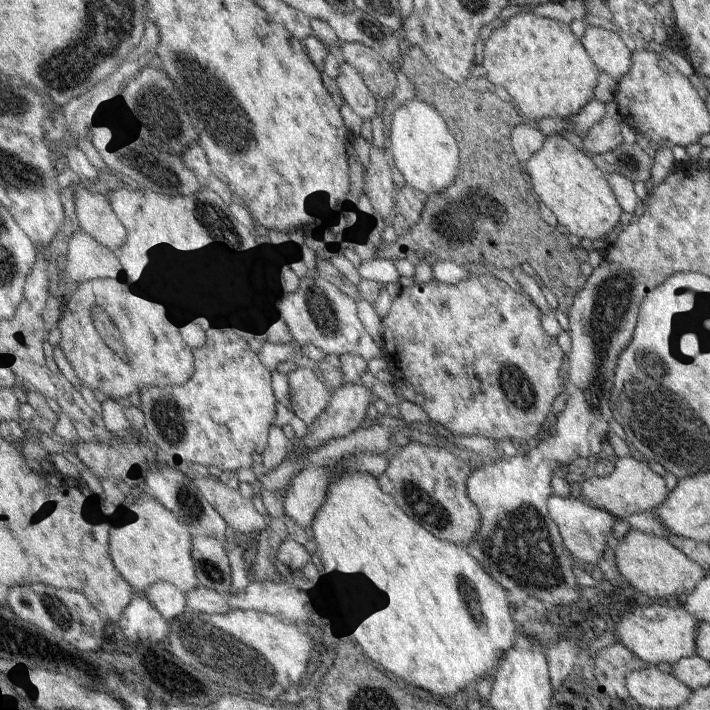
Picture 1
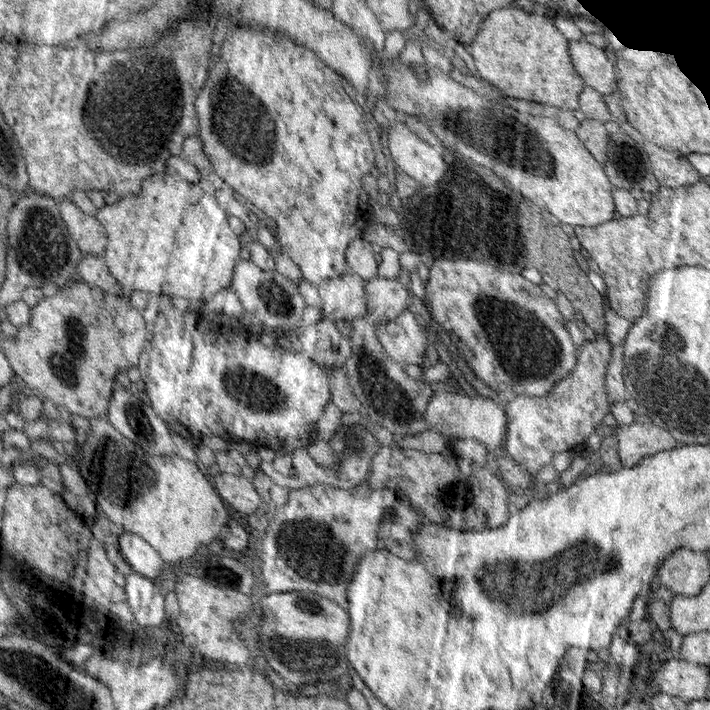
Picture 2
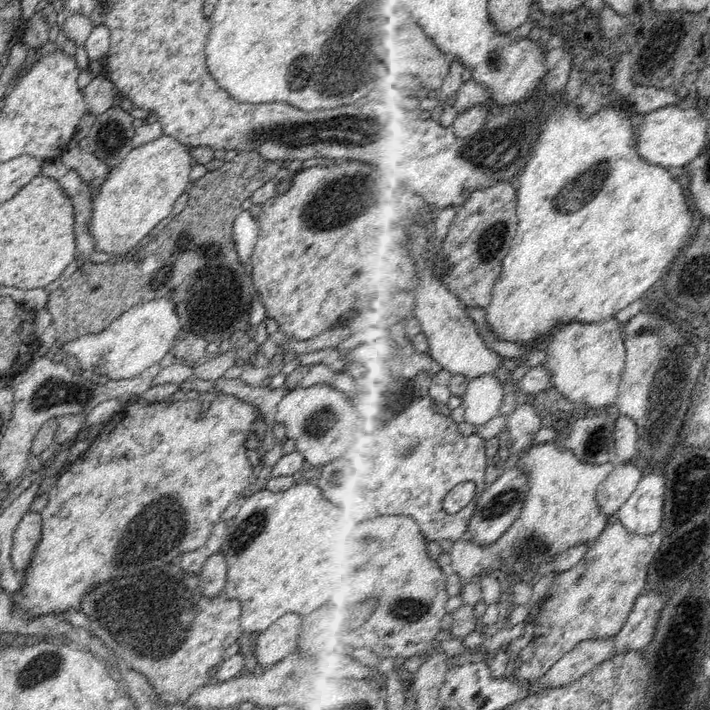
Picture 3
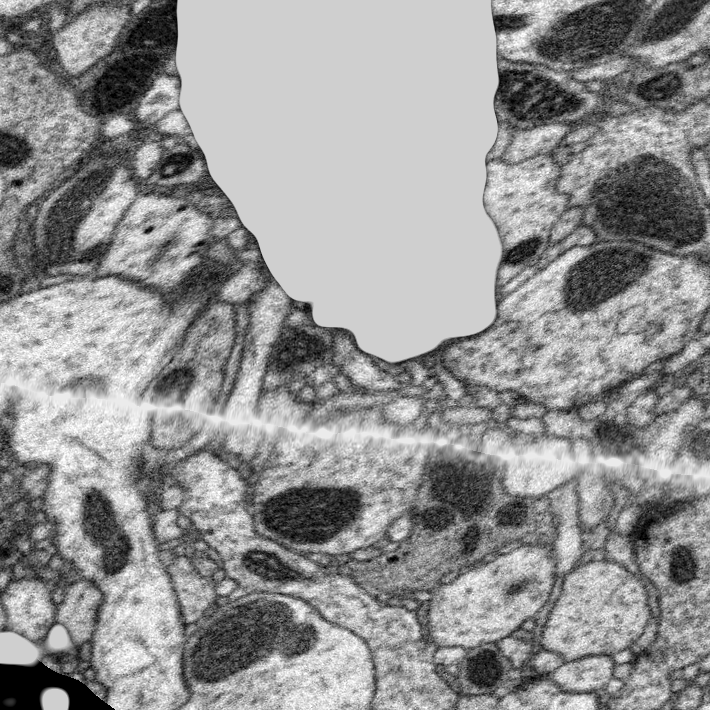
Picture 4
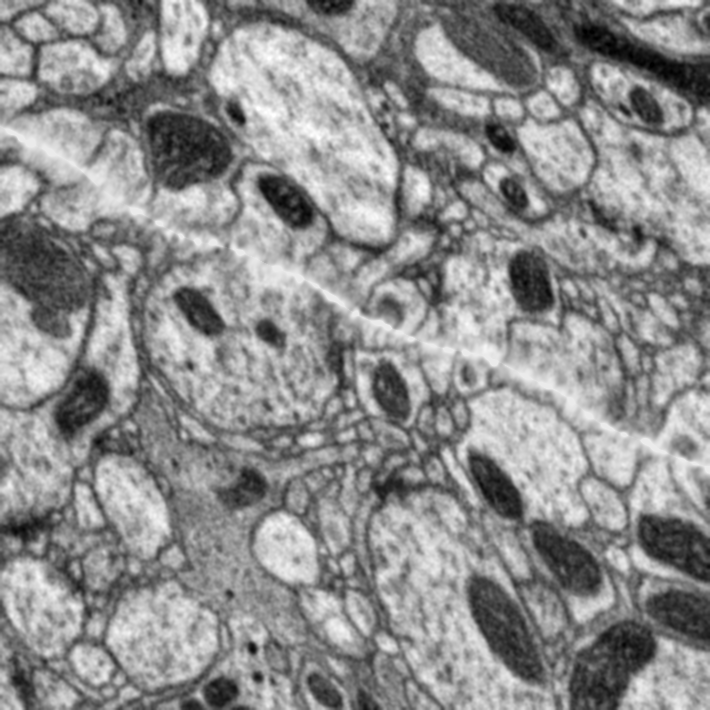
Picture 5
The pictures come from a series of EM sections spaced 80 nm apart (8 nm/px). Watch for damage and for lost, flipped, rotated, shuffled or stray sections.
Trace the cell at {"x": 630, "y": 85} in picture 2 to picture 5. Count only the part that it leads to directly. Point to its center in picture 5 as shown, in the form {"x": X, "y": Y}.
{"x": 50, "y": 616}

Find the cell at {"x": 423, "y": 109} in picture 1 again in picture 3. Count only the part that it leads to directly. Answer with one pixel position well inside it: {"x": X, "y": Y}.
{"x": 138, "y": 340}

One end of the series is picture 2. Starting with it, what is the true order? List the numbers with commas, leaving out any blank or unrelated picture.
2, 4, 3, 1, 5

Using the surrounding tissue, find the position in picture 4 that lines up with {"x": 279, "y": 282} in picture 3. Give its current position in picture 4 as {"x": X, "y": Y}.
{"x": 395, "y": 464}

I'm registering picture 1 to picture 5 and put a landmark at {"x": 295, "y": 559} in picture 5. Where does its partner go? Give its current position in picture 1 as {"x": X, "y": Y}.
{"x": 414, "y": 143}

